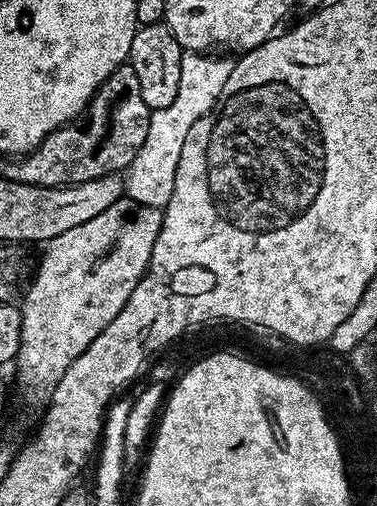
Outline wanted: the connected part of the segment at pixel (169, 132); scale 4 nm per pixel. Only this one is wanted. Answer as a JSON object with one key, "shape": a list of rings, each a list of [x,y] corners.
{"shape":[[[185,52],[182,59],[182,79],[178,79],[178,96],[174,98],[174,103],[170,103],[170,107],[152,110],[146,143],[142,143],[142,151],[138,151],[126,170],[124,192],[127,200],[155,209],[163,209],[167,205],[174,191],[174,175],[178,171],[182,143],[186,143],[190,127],[194,127],[198,119],[208,117],[215,110],[222,95],[222,87],[226,87],[226,79],[230,79],[233,62],[224,57],[227,56]]]}

